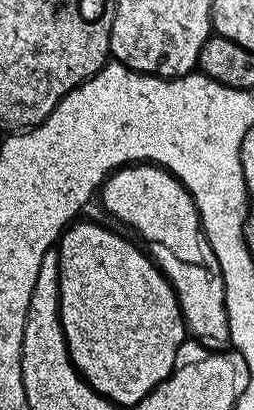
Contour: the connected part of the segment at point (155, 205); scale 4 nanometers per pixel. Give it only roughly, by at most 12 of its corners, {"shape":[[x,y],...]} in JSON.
{"shape":[[149,162],[111,172],[103,206],[146,242],[211,268],[190,191]]}

